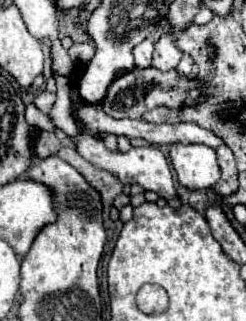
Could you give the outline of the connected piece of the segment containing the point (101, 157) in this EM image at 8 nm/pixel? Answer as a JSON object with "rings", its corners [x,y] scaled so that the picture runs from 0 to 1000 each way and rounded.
{"rings":[[[313,414],[305,427],[289,427],[289,445],[305,452],[313,477],[329,489],[346,489],[354,502],[370,502],[378,514],[476,545],[492,558],[492,570],[516,570],[516,576],[541,576],[541,570],[565,570],[589,595],[630,595],[646,614],[663,614],[679,626],[679,639],[720,657],[728,645],[744,645],[744,626],[736,614],[720,607],[711,595],[711,570],[703,570],[703,545],[695,545],[695,526],[687,526],[687,508],[671,495],[671,483],[654,477],[654,464],[638,452],[606,452],[606,458],[533,458],[533,470],[516,477],[459,477],[443,464],[427,464],[427,452],[370,427],[362,414]]]}

